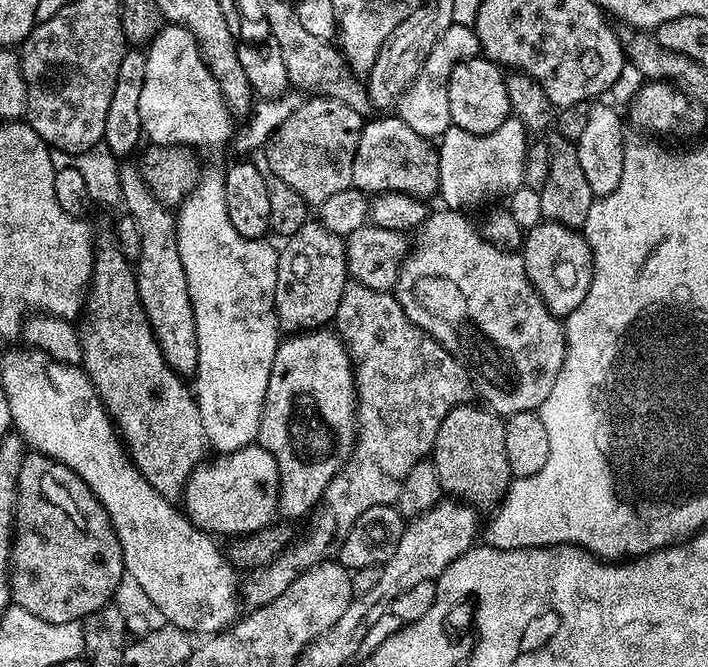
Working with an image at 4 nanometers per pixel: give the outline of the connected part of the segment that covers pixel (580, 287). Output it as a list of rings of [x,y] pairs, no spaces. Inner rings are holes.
[[[544,220],[538,226],[527,229],[522,240],[522,255],[526,274],[538,290],[542,302],[555,316],[567,318],[586,298],[592,281],[592,251],[583,231]]]

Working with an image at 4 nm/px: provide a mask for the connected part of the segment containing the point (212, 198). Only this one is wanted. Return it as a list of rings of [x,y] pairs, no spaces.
[[[216,168],[203,172],[204,169],[193,183],[191,192],[178,205],[176,229],[178,254],[182,258],[182,270],[186,270],[186,286],[190,290],[194,326],[198,334],[198,366],[194,377],[196,405],[202,414],[202,426],[206,426],[209,445],[217,453],[225,454],[246,447],[260,435],[270,366],[282,339],[274,302],[274,286],[278,282],[278,248],[277,245],[267,244],[267,239],[251,240],[234,230],[234,222],[230,222],[230,214],[226,210],[224,172]]]

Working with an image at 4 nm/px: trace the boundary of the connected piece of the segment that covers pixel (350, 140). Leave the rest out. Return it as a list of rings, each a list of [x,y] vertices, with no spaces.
[[[313,95],[300,103],[294,110],[294,114],[290,114],[290,118],[286,118],[286,122],[282,122],[282,126],[278,126],[268,137],[268,143],[262,152],[265,162],[268,163],[267,171],[275,179],[286,182],[286,186],[298,190],[298,194],[302,194],[302,198],[308,205],[324,204],[326,198],[338,194],[338,190],[352,187],[354,154],[358,150],[358,138],[362,134],[365,123],[365,117],[361,113],[350,110],[346,102],[335,100],[333,96]]]

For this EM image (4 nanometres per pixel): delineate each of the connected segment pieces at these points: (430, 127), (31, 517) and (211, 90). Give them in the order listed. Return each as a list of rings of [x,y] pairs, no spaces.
[[[452,23],[446,30],[446,34],[442,34],[442,38],[438,38],[438,42],[434,46],[434,50],[430,50],[422,70],[394,105],[400,120],[406,122],[406,126],[410,126],[410,130],[414,130],[414,134],[439,138],[443,136],[446,129],[453,127],[450,114],[450,90],[448,89],[450,74],[454,70],[454,66],[458,66],[458,62],[478,55],[481,55],[481,51],[475,27]]]
[[[38,451],[25,455],[18,478],[16,527],[10,553],[11,603],[30,610],[38,618],[46,618],[46,622],[80,622],[99,608],[111,605],[120,579],[126,576],[122,546],[106,510],[92,502],[79,504],[68,488],[84,488],[82,478],[72,468]]]
[[[176,24],[161,28],[147,45],[146,82],[142,82],[138,114],[142,114],[144,136],[153,144],[179,144],[189,150],[220,148],[234,134],[234,117],[202,58],[199,44]]]

